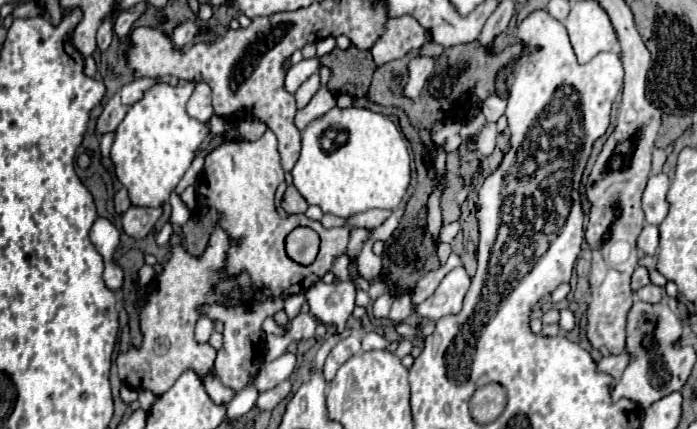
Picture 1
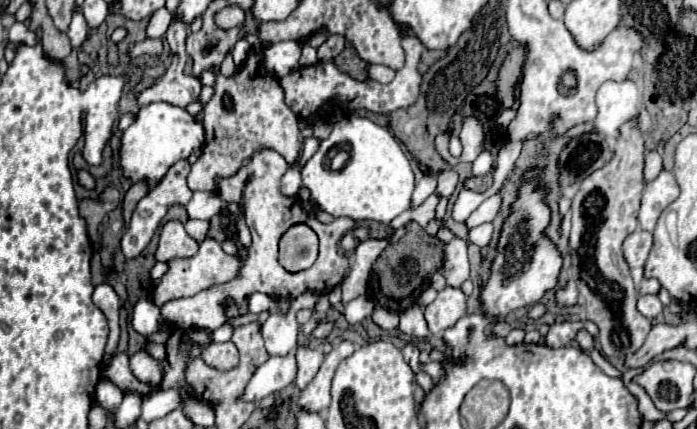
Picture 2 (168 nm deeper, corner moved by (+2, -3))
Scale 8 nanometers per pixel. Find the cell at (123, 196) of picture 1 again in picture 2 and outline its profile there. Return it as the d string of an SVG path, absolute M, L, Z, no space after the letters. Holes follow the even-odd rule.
M140 180L138 184L134 184L134 186L126 192L126 196L124 196L124 206L122 206L122 210L124 210L124 220L130 220L136 204L138 204L148 192L150 192L150 186L148 186L146 180Z

